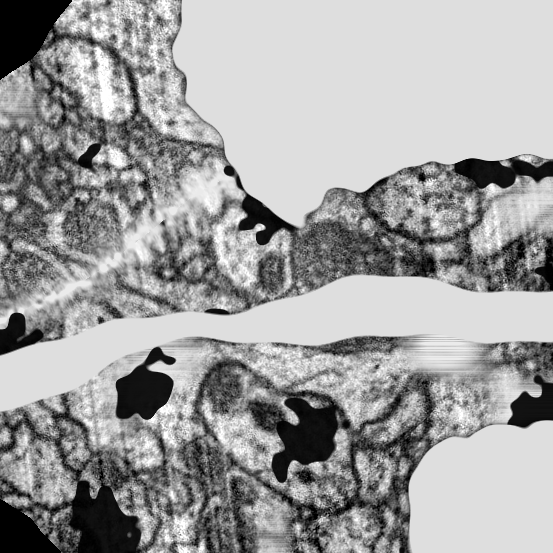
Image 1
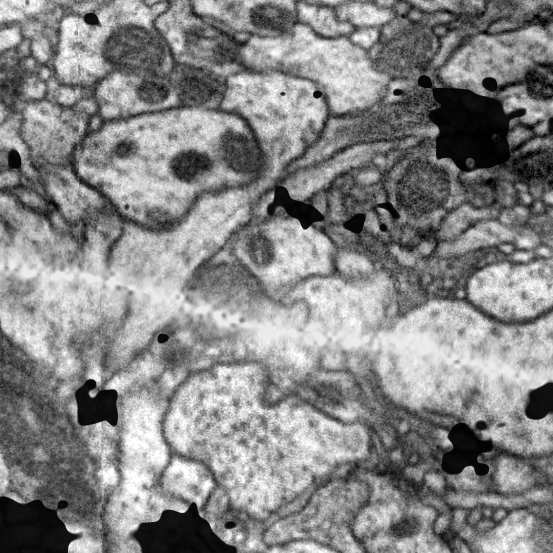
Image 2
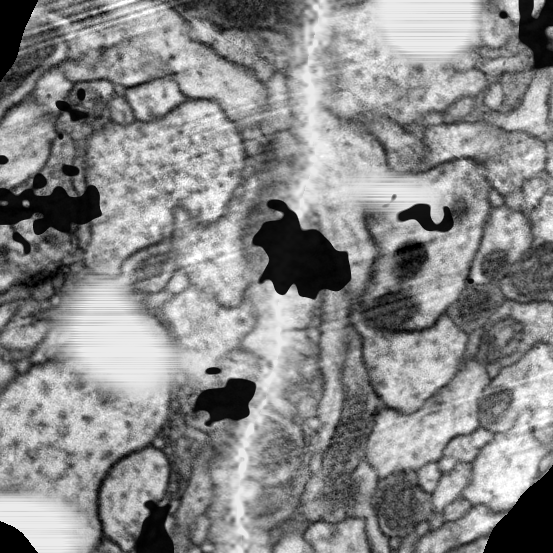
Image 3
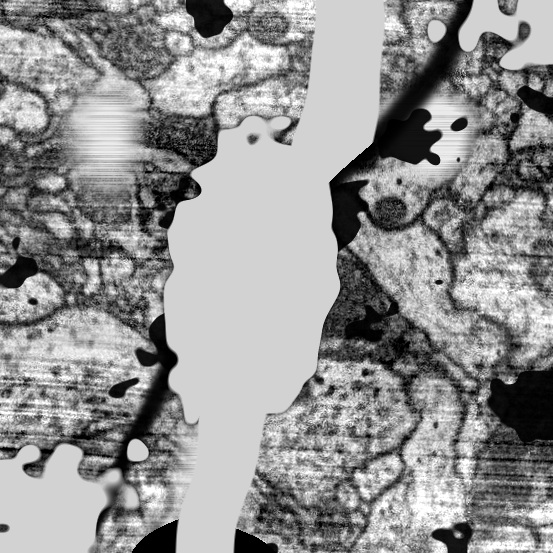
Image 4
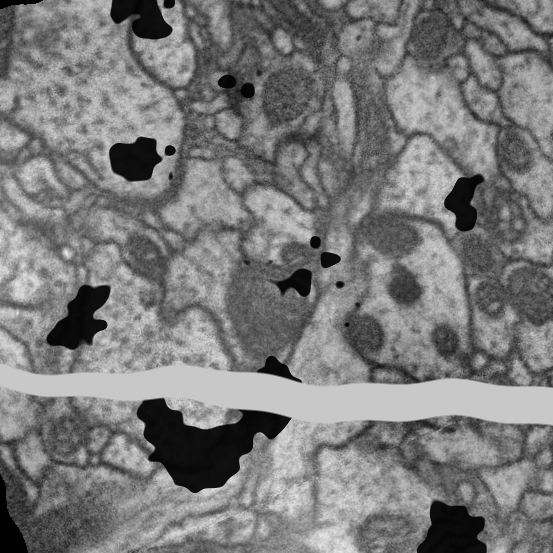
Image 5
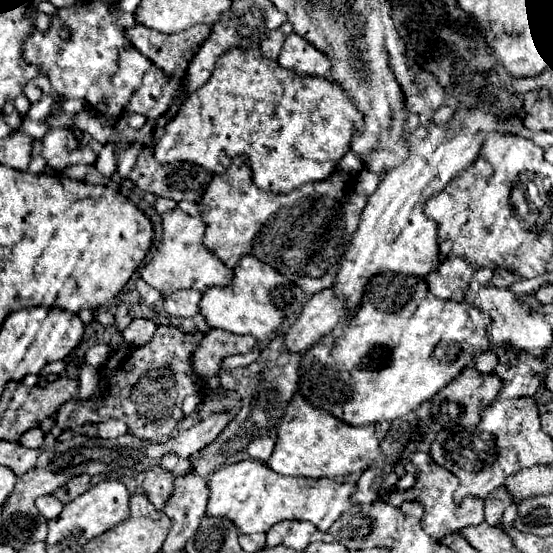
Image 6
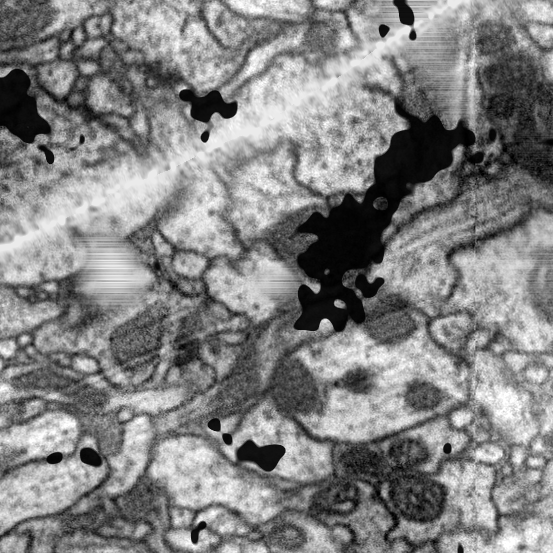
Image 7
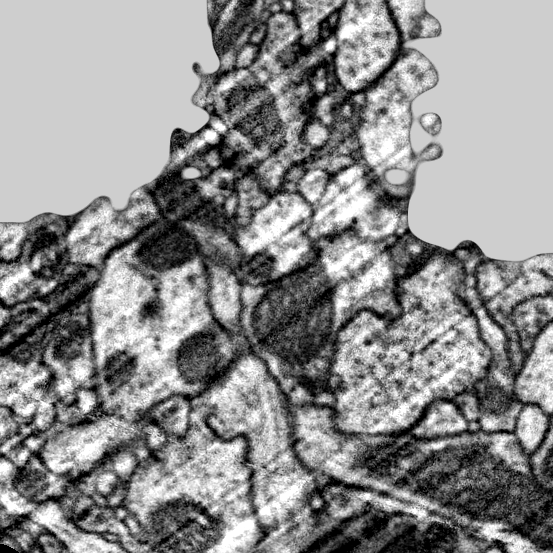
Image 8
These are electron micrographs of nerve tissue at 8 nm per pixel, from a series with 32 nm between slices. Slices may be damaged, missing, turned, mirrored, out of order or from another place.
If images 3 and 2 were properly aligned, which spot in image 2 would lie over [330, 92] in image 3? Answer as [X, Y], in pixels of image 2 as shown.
[109, 319]

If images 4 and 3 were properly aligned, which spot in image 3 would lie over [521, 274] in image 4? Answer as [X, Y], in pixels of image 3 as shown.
[399, 63]

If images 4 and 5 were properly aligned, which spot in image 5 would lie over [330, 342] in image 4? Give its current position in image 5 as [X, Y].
[226, 319]

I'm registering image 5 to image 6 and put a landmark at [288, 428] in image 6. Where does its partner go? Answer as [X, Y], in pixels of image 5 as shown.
[398, 176]

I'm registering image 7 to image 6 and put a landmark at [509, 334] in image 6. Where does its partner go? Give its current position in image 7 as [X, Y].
[490, 399]

